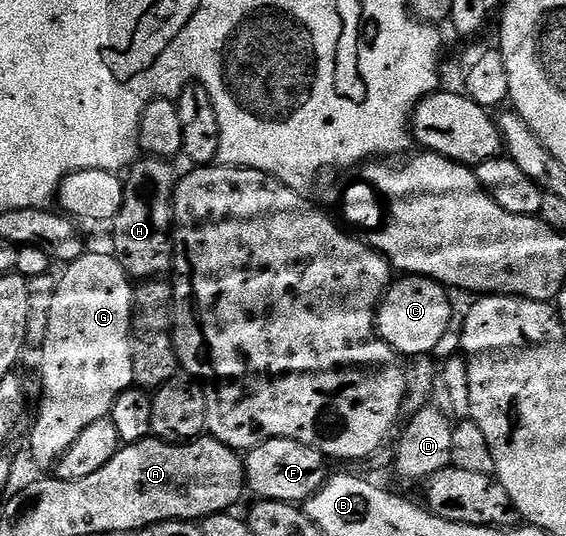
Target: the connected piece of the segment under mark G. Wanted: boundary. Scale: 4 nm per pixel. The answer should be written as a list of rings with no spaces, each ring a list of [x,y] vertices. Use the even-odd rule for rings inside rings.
[[[86,253],[80,255],[77,260],[68,264],[64,268],[61,280],[57,283],[57,288],[53,291],[53,300],[49,303],[49,324],[45,327],[45,348],[41,351],[41,408],[37,411],[37,421],[33,425],[33,432],[29,435],[29,451],[33,454],[33,459],[41,467],[52,468],[57,460],[71,449],[71,441],[87,429],[94,421],[110,418],[115,401],[124,391],[130,390],[134,386],[133,381],[133,292],[134,284],[131,277],[123,269],[123,265],[112,254],[92,255]]]

